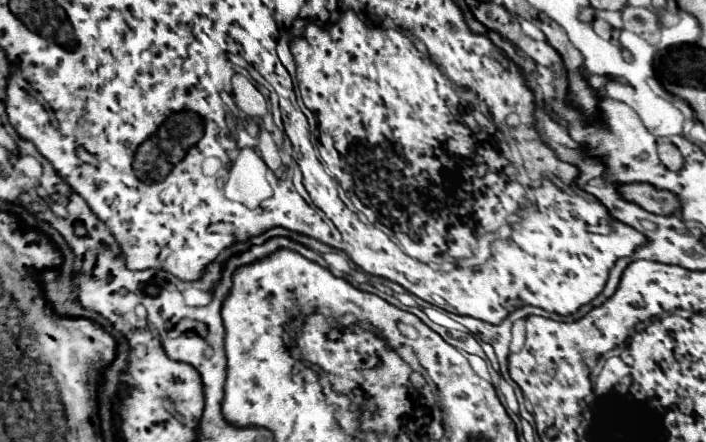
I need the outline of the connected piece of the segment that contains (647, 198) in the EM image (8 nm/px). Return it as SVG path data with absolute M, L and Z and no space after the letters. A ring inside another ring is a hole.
M627 183L627 185L617 185L617 193L629 201L637 203L641 209L657 215L671 215L679 209L679 201L673 193L669 191L659 191L647 183Z

